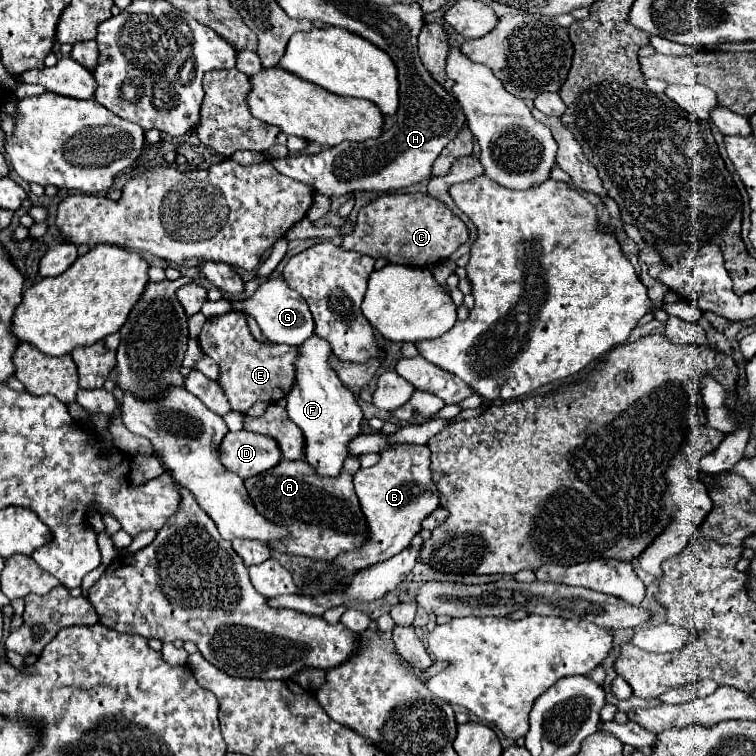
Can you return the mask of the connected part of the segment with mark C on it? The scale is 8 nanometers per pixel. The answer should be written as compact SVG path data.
M389 193L365 205L353 231L341 237L343 251L355 251L373 259L387 259L393 265L431 267L447 259L461 243L467 241L467 227L441 201L421 193Z

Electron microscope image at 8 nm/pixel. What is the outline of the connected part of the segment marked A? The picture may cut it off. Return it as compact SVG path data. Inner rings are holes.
M351 457L343 463L343 475L335 479L321 477L307 461L281 461L271 471L245 479L247 493L259 515L287 529L287 537L267 543L275 553L303 555L313 561L333 561L341 551L353 551L367 539L367 525L353 491L353 475L359 459Z

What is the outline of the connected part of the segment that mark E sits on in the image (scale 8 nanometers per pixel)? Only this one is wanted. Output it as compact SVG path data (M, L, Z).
M229 311L227 315L207 319L199 341L205 355L209 355L221 367L219 383L223 385L233 411L245 413L255 401L275 403L289 393L295 379L293 359L297 355L297 347L273 343L263 345L255 341L247 325L247 315L239 311Z

